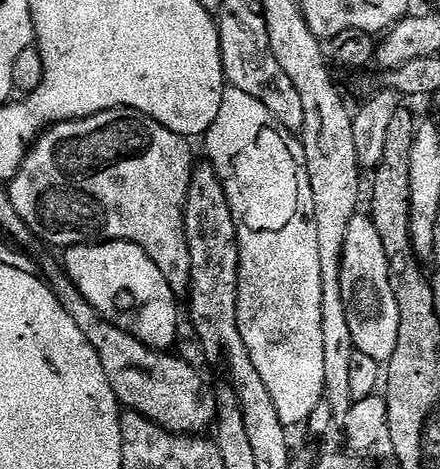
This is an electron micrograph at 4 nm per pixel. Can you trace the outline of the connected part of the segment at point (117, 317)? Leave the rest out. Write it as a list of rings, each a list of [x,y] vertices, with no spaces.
[[[101,242],[85,246],[72,246],[61,258],[61,265],[79,287],[81,296],[101,312],[107,322],[129,332],[137,340],[154,350],[170,351],[180,337],[179,302],[171,286],[161,276],[161,268],[149,260],[139,246],[131,242]]]

